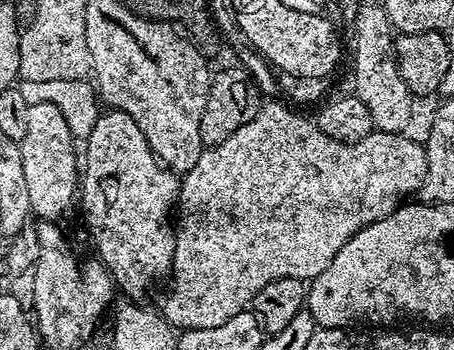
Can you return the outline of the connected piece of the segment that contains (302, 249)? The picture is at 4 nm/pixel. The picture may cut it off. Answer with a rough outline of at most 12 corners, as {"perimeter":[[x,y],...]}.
{"perimeter":[[264,103],[179,185],[176,329],[315,279],[414,197],[410,135]]}

